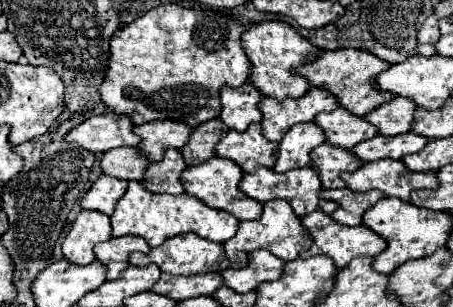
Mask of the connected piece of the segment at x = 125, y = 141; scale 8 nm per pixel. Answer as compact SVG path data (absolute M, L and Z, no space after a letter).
M113 111L91 117L65 135L65 141L75 143L91 153L111 151L115 147L137 147L139 135L133 133L129 115L115 115Z

